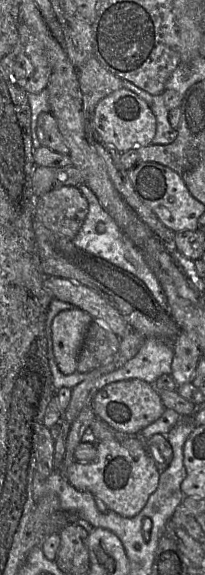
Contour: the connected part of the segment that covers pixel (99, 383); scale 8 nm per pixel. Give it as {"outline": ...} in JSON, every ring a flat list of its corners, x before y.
{"outline":[[156,337,146,338,136,356,120,368,99,377,95,383,96,388,99,390,125,379,140,379,154,384,160,376,171,374,173,357,171,342]]}

